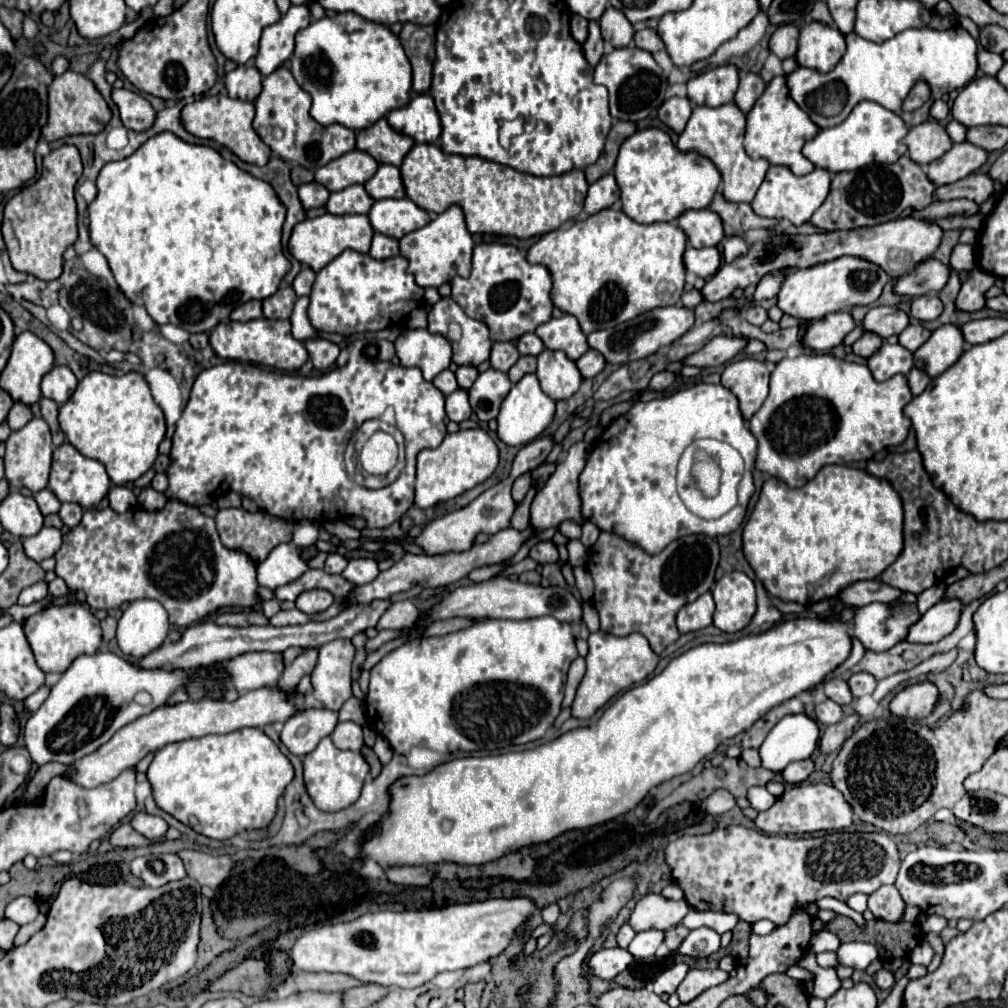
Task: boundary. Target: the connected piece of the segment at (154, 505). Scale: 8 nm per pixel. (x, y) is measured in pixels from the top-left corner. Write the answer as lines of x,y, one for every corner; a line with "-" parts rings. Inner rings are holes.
152,486
142,488
142,492
140,492
140,496
138,496
138,504
140,504
140,508
144,508
144,510
148,510
148,512
162,510
162,508
166,506
166,502
168,502
166,494
156,492

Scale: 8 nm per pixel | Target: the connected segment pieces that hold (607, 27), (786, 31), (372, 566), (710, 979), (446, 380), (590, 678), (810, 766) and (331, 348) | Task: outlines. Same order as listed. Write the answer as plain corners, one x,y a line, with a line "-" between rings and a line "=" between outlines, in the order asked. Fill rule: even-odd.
608,6
608,10
602,14
600,28
602,28
604,40
610,42
614,48
628,46
636,34
632,22
624,16
622,10
618,10
614,6
=
792,24
778,26
776,32
770,38
770,50
780,60
786,60
786,58
794,56
796,54
796,46
798,46
798,28
792,26
=
354,558
348,562
346,570
342,572
342,576
358,586
372,582
378,576
378,562
372,558
=
692,968
688,972
688,978
684,978
684,982
678,986
676,994
678,994
680,1001
685,1004
690,1002
690,1000
694,1000
704,990
708,990
712,986
718,986
722,982
724,982
724,972
720,968
716,968
716,970
=
442,370
432,382
434,382
434,386
436,386
440,392
444,392
444,394
450,394
450,392
458,390
458,382
456,382
456,376
454,376
452,370
=
598,630
590,634
588,646
590,646
590,652
586,656
586,674
578,686
578,692
572,704
574,718
590,718
598,708
602,708
618,692
628,690
630,686
646,680
654,672
660,660
658,654
650,648
650,642
640,632
632,632
620,638
620,636
=
800,760
800,762
792,762
786,766
786,770
782,772
782,778
788,782
788,784
800,784
804,782
814,770
814,760
=
314,338
314,340
306,340
304,342
308,354
310,354
310,360
314,364
316,370
328,370
336,364
336,358
340,354
340,348
338,344
330,342
330,340
324,340
324,338

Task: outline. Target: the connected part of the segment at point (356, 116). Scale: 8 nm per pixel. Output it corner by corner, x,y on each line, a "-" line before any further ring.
340,12
332,18
312,22
296,34
296,50
292,56
292,76
298,86
312,96
312,118
318,124
340,124
352,130
362,130
384,118
390,110
404,108
412,96
412,66
400,44
398,34
388,26
360,18
354,12

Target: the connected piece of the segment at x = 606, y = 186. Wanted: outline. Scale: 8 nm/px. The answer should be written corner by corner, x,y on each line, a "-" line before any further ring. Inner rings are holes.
612,174
602,176
588,188
588,196
584,202
586,214
596,214
608,206
612,206
620,198
620,188
616,184
616,178

